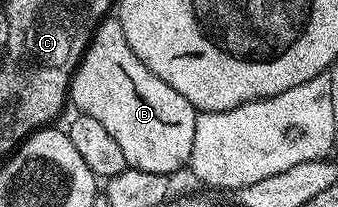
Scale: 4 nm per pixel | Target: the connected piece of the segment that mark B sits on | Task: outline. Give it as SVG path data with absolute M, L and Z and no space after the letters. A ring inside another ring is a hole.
M106 17L101 20L94 30L90 43L83 53L82 59L70 80L69 102L78 106L77 110L83 115L94 118L97 123L120 145L124 152L127 167L144 169L144 173L160 173L173 176L174 171L185 168L192 153L192 137L196 137L196 117L199 112L172 85L160 81L136 53L132 53L132 45L128 45L128 37L124 37L124 29L117 17Z

